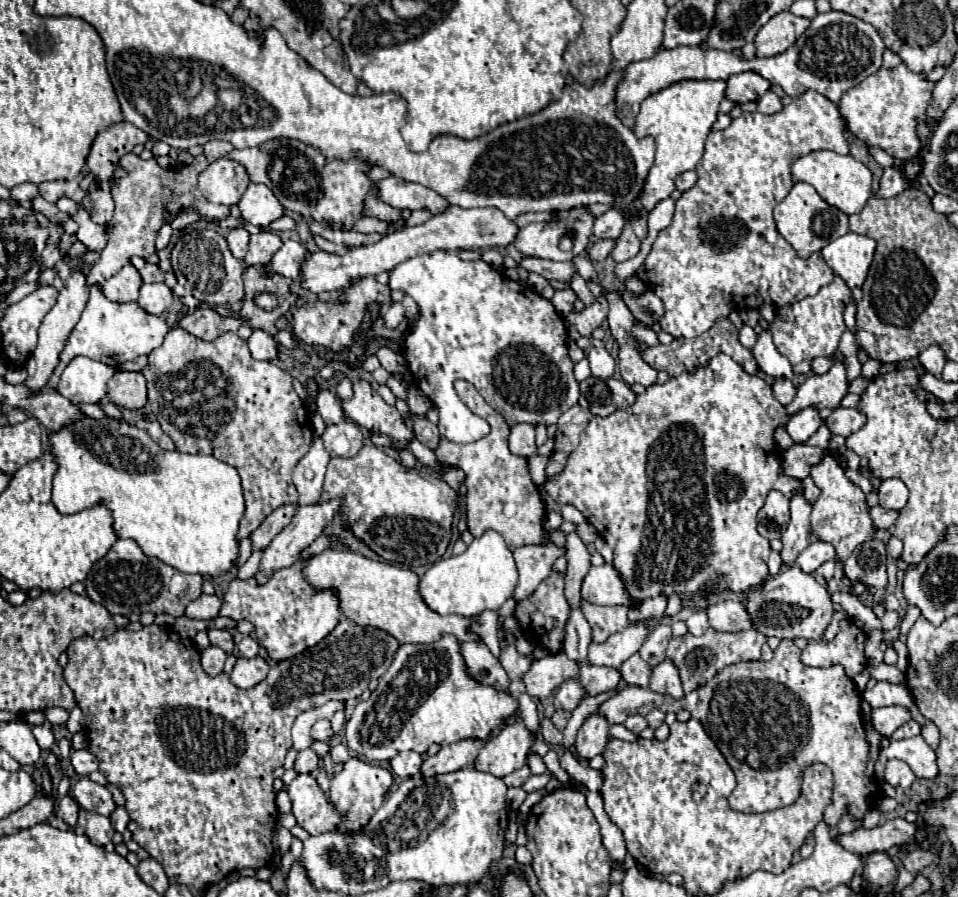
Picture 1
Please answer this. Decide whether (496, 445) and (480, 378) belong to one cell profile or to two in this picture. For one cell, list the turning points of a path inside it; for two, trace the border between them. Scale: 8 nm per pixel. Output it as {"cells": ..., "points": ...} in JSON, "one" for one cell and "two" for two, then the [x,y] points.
{"cells":"two","points":[[461,380],[466,380],[469,384],[472,384],[485,399],[485,402],[495,412],[503,416],[510,427]]}

